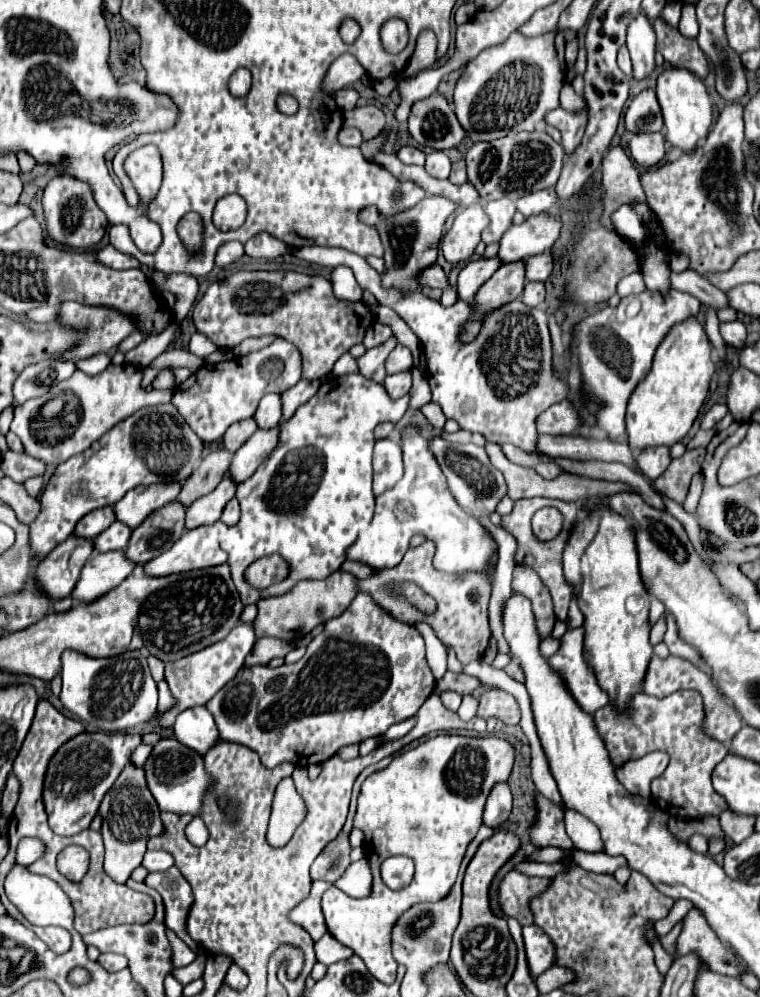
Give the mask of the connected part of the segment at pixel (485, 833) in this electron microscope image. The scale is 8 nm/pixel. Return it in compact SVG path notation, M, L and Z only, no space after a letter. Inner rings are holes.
M482 824L475 838L469 843L460 865L458 876L449 891L447 899L441 899L437 903L417 903L409 907L401 917L399 923L393 927L393 957L397 963L407 965L407 979L421 979L421 973L433 967L435 963L447 963L449 961L449 949L451 949L451 935L459 923L459 909L462 901L462 881L467 865L473 858L483 840L491 837L494 830Z

